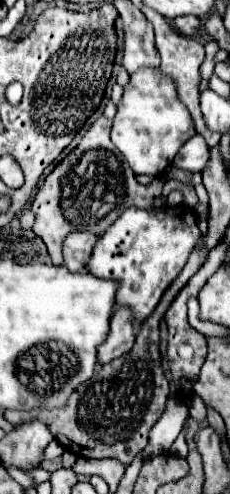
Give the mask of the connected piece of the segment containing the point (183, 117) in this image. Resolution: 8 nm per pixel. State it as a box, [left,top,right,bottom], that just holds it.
[111,69,195,177]

